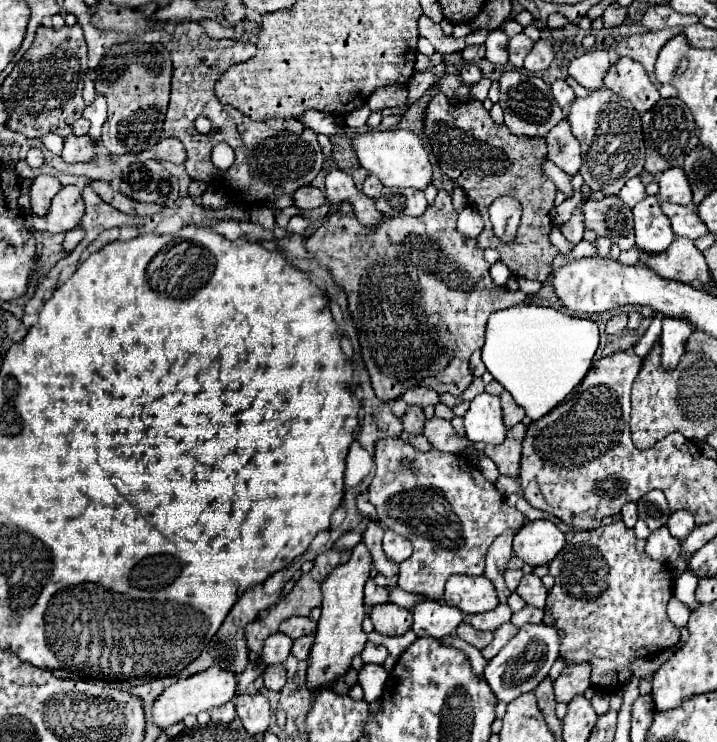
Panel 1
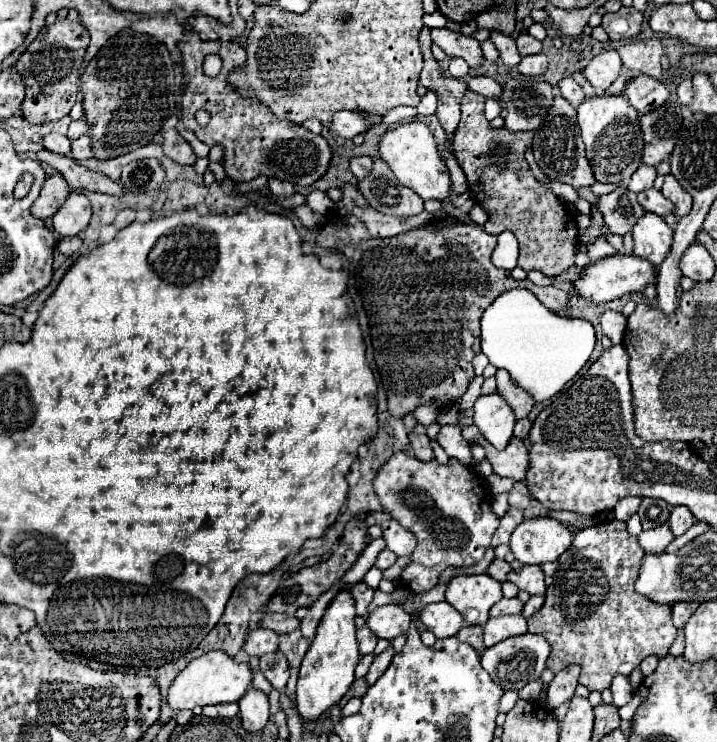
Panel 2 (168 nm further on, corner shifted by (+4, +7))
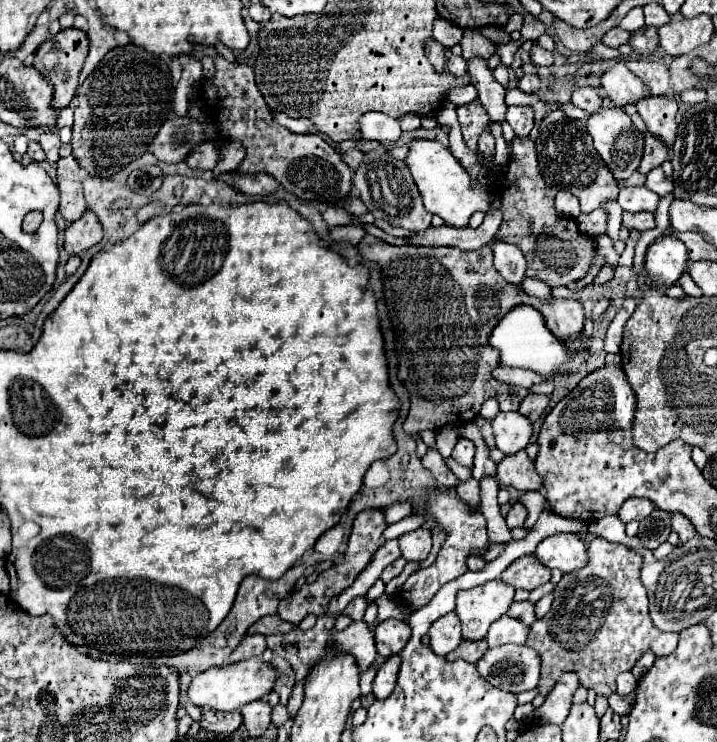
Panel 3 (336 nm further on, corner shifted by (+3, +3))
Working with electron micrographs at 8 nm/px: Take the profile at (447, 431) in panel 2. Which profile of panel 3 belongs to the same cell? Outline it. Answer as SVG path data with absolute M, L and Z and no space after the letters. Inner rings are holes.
M459 439L455 449L453 449L453 459L459 463L459 465L465 465L465 467L471 467L473 465L473 443L469 439Z

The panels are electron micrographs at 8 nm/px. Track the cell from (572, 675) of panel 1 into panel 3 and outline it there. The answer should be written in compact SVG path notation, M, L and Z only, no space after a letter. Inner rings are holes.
M563 673L553 691L545 697L545 703L535 709L535 719L539 723L555 723L561 725L571 709L571 697L579 687L575 673Z

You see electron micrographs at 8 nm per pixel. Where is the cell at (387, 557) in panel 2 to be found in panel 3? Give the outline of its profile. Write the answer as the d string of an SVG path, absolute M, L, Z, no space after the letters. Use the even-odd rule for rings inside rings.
M401 557L397 563L393 563L393 565L389 565L383 573L381 573L381 579L383 579L383 583L389 583L393 577L397 577L401 571L403 571L403 567L405 567L405 559Z

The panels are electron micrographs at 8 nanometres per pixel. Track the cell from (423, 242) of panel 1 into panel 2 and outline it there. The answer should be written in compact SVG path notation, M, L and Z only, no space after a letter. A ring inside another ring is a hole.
M332 213L318 229L316 243L324 249L336 249L344 253L346 261L358 271L356 291L368 317L374 361L382 377L388 409L392 415L402 417L412 413L414 407L422 403L436 403L438 407L450 405L464 395L468 383L474 377L470 361L480 351L480 317L500 293L522 287L530 289L552 311L560 311L568 305L568 295L564 291L552 285L536 287L528 279L514 281L504 269L494 267L490 255L496 247L496 241L498 237L486 233L482 227L460 219L448 219L446 213L438 213L432 225L416 227L388 239L370 237L366 227L354 215L342 217Z

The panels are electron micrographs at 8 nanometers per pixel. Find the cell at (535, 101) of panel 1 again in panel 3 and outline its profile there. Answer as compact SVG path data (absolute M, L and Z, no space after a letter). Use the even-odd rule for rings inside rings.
M521 105L521 107L509 107L507 109L507 123L513 127L513 131L517 133L517 137L527 137L533 129L533 109L529 105Z

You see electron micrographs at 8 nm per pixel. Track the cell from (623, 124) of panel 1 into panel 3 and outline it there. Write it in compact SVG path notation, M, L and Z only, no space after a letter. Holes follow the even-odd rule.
M599 109L595 115L589 117L587 121L587 131L593 137L595 149L601 155L601 159L605 161L605 165L609 167L609 171L613 173L613 177L617 181L627 179L633 171L637 171L641 157L643 157L643 133L635 129L633 121L629 119L629 115L623 109Z

